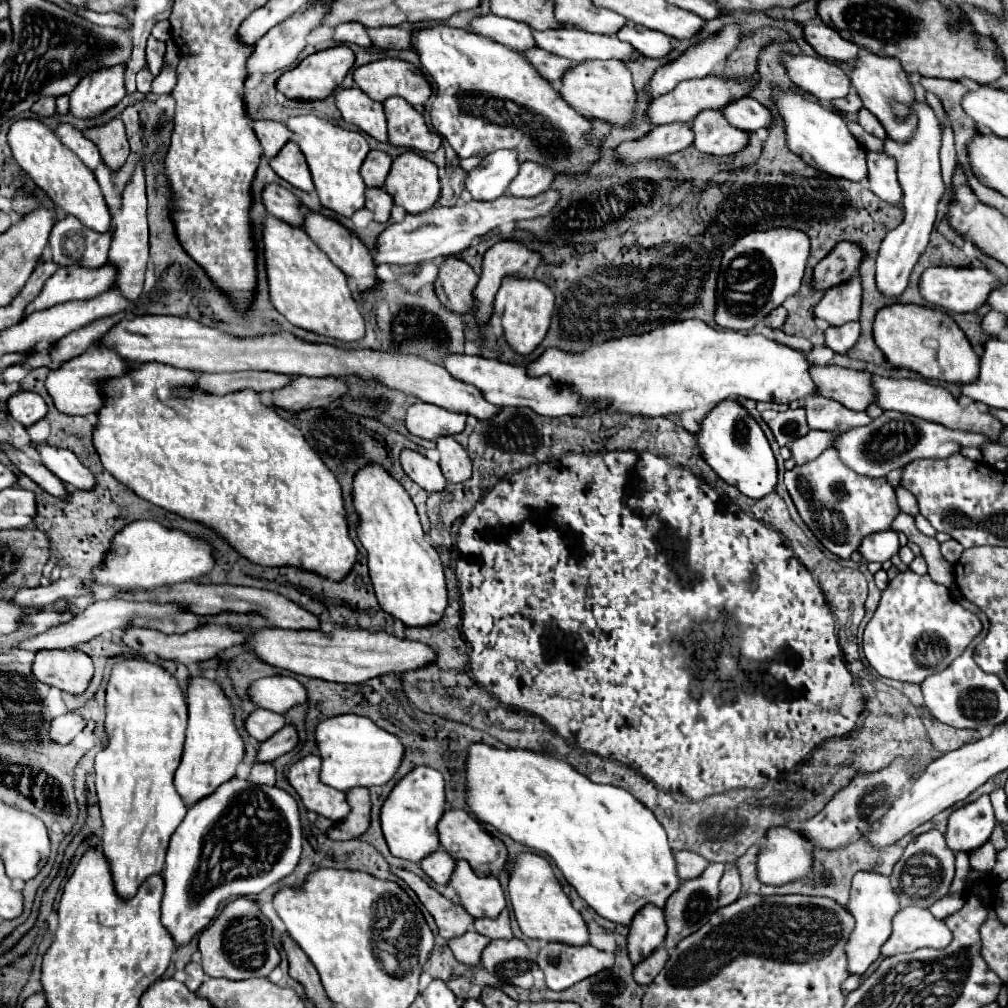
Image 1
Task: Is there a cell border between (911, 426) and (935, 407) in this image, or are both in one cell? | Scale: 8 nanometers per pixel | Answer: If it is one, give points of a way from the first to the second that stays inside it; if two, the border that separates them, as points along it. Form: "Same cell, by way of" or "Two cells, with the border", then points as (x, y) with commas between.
Two cells, with the border (884, 410), (908, 413), (927, 421), (936, 421), (936, 424), (946, 425), (951, 429), (984, 433), (984, 436), (994, 440)

